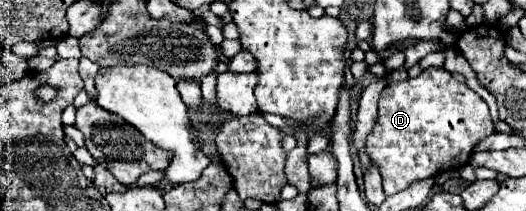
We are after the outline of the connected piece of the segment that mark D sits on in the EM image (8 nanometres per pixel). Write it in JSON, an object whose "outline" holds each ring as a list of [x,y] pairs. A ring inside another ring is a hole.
{"outline":[[[429,67],[415,79],[393,83],[383,89],[379,99],[379,119],[367,137],[365,149],[381,169],[385,195],[395,195],[407,189],[413,181],[429,179],[451,169],[459,171],[469,163],[469,155],[473,153],[475,145],[491,133],[495,133],[495,125],[491,121],[487,103],[465,83],[455,81],[455,77],[443,67]]]}

